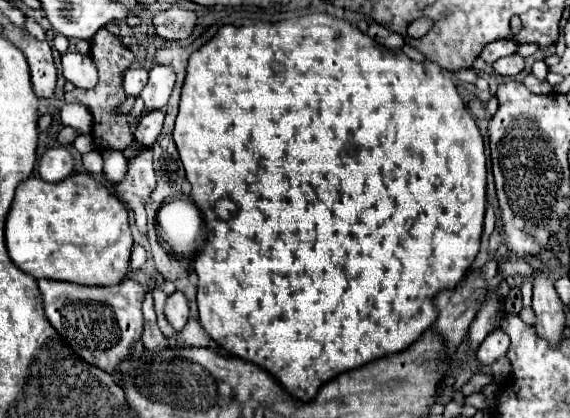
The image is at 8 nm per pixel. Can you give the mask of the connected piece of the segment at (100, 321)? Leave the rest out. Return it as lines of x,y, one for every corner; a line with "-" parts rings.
39,279
37,283
45,303
45,315
69,347
87,363
115,373
125,355
141,341
141,303
145,299
145,289
131,279
123,279
119,285
111,287
87,287
51,279

